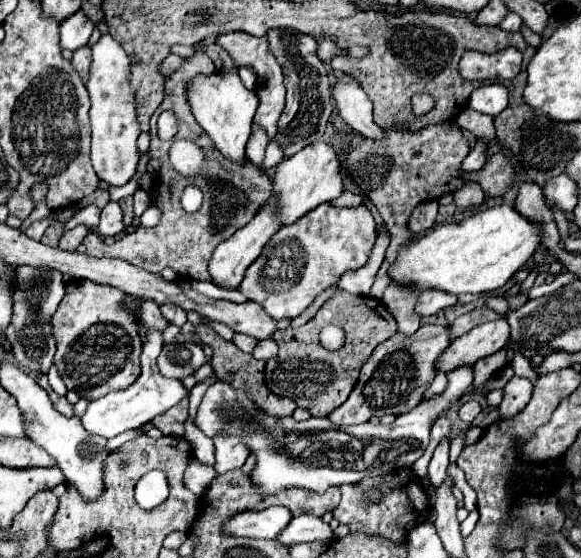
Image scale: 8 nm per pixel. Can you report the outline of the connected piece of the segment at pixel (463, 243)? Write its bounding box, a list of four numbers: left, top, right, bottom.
[390,204,542,294]

